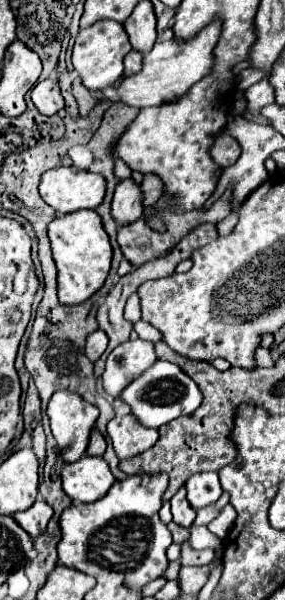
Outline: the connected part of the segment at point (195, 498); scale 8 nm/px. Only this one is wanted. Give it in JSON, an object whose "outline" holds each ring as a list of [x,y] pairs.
{"outline":[[[197,473],[187,481],[185,489],[187,489],[187,501],[195,511],[213,505],[223,493],[217,473]]]}

